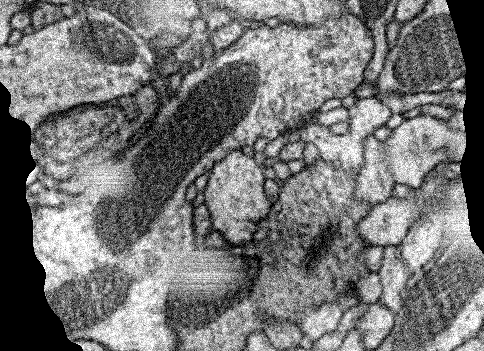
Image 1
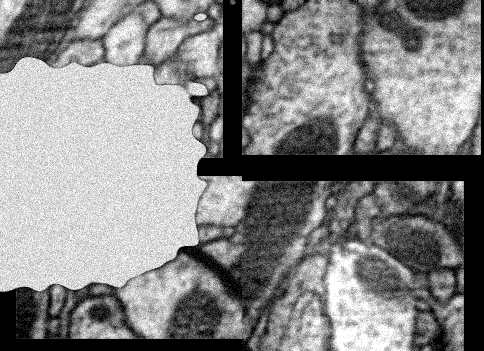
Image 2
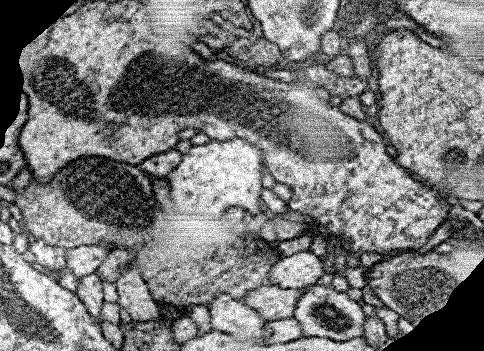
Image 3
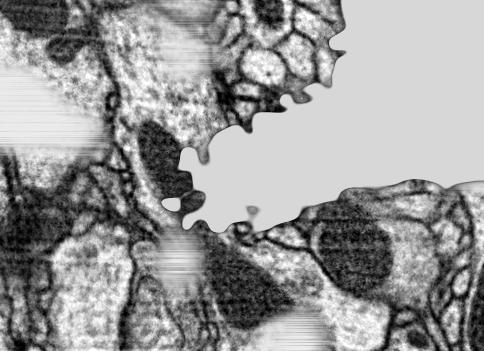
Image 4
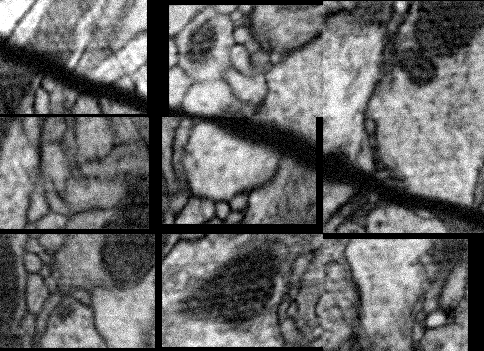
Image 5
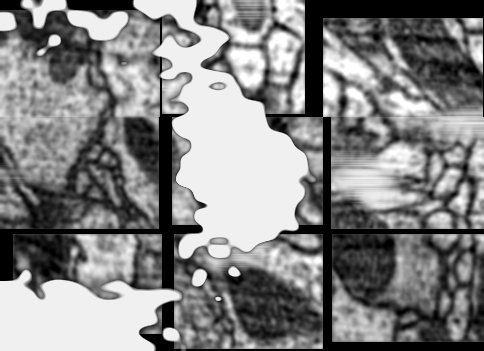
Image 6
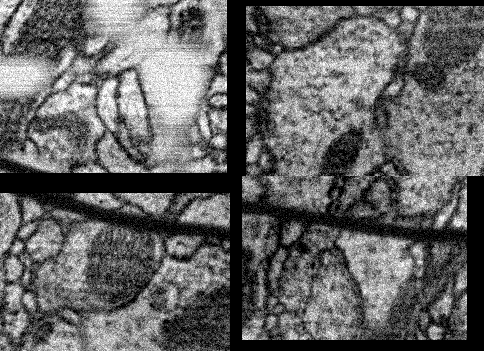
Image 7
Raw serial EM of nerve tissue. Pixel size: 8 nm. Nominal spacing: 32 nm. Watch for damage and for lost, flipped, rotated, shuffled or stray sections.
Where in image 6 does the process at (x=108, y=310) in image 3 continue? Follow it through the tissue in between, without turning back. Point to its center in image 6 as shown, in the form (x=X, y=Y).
(x=456, y=156)

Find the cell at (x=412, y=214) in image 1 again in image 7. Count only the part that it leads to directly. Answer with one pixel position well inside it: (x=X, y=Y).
(x=133, y=111)

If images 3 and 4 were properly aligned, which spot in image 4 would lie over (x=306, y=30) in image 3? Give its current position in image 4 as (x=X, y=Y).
(x=95, y=246)

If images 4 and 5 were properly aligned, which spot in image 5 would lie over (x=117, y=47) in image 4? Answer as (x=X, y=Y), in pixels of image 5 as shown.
(x=360, y=67)

